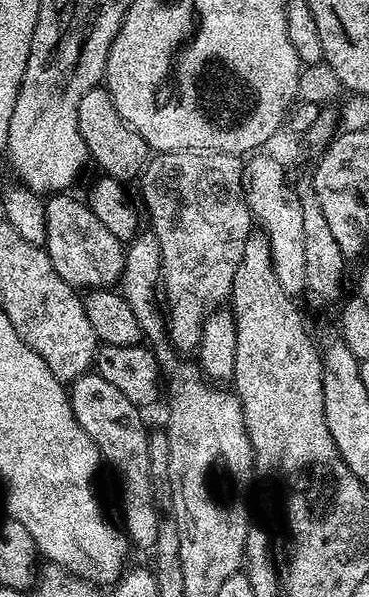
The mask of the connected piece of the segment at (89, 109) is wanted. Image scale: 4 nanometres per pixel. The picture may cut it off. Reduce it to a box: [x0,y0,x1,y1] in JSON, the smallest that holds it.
[78,87,152,182]

